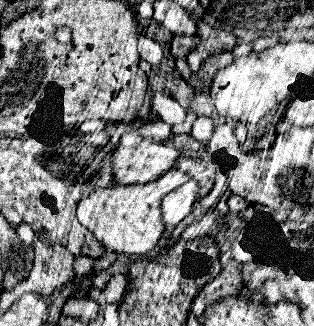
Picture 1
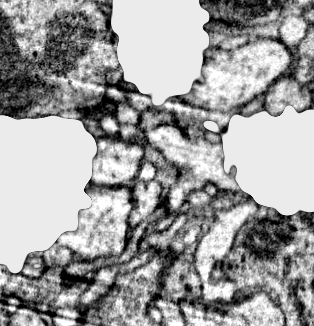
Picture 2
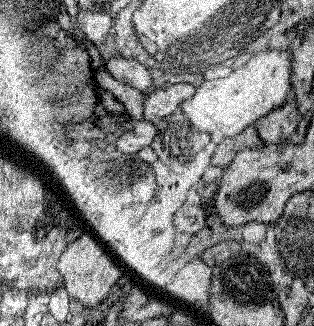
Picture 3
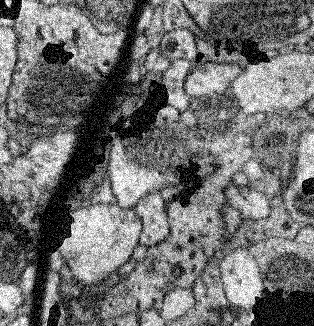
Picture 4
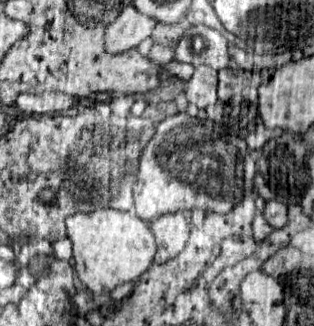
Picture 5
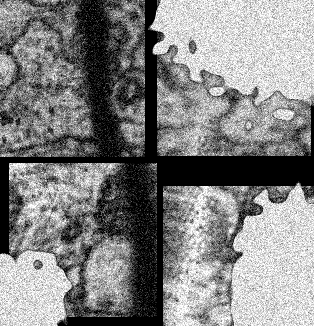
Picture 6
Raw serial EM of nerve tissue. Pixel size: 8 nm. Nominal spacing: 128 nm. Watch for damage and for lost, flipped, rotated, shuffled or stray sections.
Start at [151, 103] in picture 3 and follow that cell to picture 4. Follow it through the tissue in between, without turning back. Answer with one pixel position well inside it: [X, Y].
[208, 77]

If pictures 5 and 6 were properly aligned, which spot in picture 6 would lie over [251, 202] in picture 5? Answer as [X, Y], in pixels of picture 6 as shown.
[220, 243]

